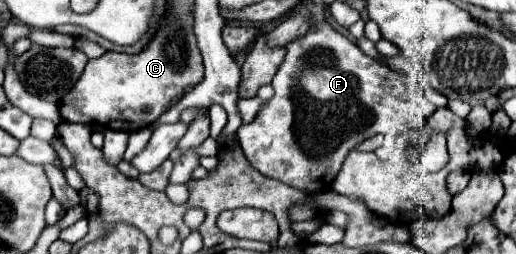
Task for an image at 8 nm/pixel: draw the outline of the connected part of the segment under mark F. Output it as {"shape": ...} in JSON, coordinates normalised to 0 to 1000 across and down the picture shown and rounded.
{"shape":[[[612,87],[593,142],[562,165],[554,197],[554,236],[527,315],[531,378],[512,409],[492,480],[465,496],[461,512],[469,598],[477,598],[484,646],[519,701],[597,756],[636,748],[667,622],[690,567],[725,528],[779,528],[787,512],[814,512],[826,465],[845,433],[806,315],[795,315],[787,291],[775,291],[709,220],[686,165],[651,126],[636,87]]]}

